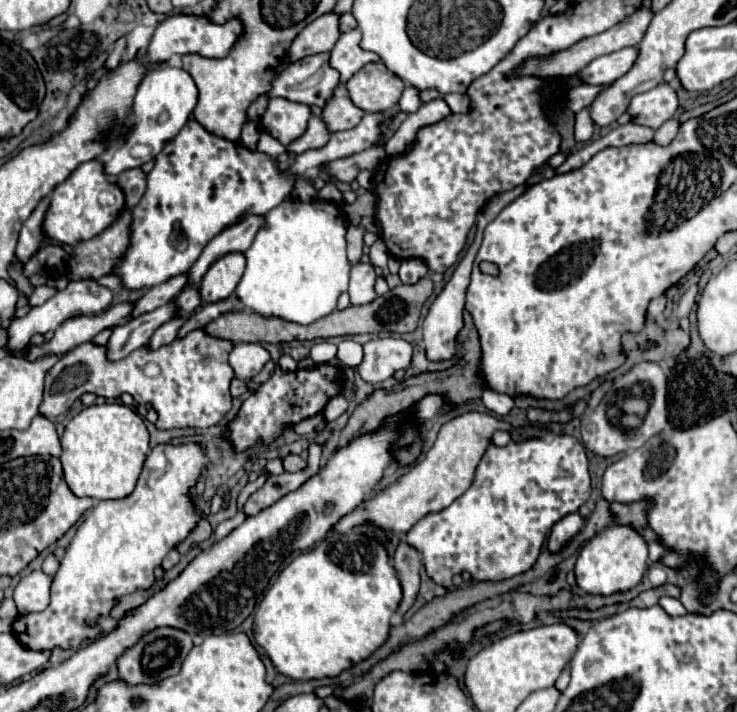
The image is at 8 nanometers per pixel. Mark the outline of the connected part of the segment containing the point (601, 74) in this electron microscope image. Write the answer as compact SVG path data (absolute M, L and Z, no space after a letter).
M628 46L624 50L604 54L592 60L584 70L580 70L580 78L584 84L608 84L628 74L628 70L638 60L638 48Z

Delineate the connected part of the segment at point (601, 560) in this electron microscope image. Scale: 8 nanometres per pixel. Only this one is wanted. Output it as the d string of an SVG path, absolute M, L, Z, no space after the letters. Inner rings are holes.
M612 524L598 532L592 540L584 544L576 560L576 582L582 592L588 594L614 594L634 588L648 568L648 544L632 528L624 524Z

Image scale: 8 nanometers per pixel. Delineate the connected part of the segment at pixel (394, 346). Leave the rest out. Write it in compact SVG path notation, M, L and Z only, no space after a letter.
M380 338L364 344L364 360L358 374L364 382L378 386L396 370L408 370L412 364L412 344L402 338Z

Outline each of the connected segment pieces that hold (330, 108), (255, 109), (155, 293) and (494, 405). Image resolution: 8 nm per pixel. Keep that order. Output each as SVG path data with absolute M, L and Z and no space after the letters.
M348 96L332 98L332 102L328 102L328 106L322 110L322 118L330 132L354 128L362 120L364 114L366 112L360 110L356 104L352 104Z
M262 95L256 101L254 101L250 105L250 108L248 108L248 119L252 121L259 120L264 114L268 102L269 98L266 95Z
M182 272L182 274L176 274L172 278L168 278L166 282L150 288L138 302L136 302L136 308L134 308L134 316L140 316L140 314L146 314L148 310L156 310L164 304L168 304L170 300L174 300L186 286L188 282L188 272Z
M500 396L500 398L490 398L490 406L486 406L492 414L496 416L506 416L514 406L514 400L510 396Z

